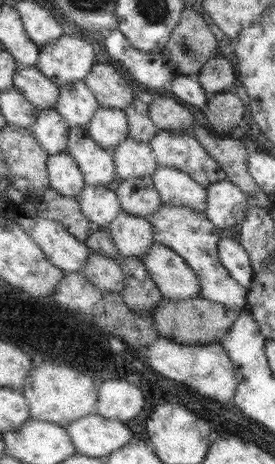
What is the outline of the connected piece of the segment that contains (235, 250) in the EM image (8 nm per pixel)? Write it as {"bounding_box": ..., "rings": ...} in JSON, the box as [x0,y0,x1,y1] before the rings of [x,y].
{"bounding_box":[218,238,256,290],"rings":[[[232,238],[220,239],[218,246],[222,264],[230,272],[230,275],[247,290],[250,290],[254,284],[256,273],[254,273],[248,251],[240,241],[237,242]]]}

